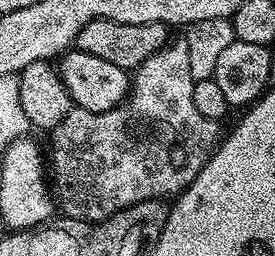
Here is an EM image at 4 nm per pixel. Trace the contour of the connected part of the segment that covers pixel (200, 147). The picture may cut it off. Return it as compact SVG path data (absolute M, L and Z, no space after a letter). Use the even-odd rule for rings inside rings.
M183 38L170 39L165 47L151 54L149 64L165 64L165 72L141 70L136 73L135 79L141 82L141 88L149 88L149 94L157 94L157 98L130 93L118 108L106 112L71 111L71 118L67 118L67 134L93 148L93 154L97 152L97 160L117 162L117 168L123 172L133 172L125 176L125 186L129 186L131 178L137 178L139 172L139 178L145 176L151 180L151 188L91 190L91 166L63 166L63 158L59 158L59 132L50 131L47 136L47 168L51 173L51 192L62 217L96 222L144 200L176 198L213 156L219 143L219 124L211 118L203 118L191 99L194 81L191 78L191 62L187 59L187 42Z

